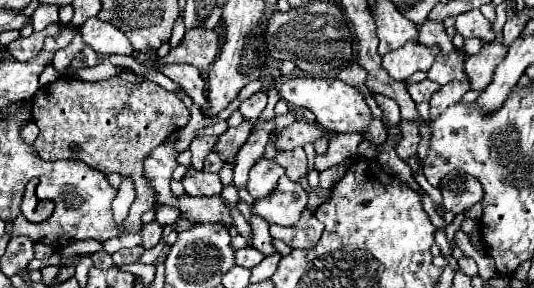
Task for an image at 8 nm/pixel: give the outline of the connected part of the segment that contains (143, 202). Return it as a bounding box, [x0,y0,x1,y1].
[33,77,189,231]

